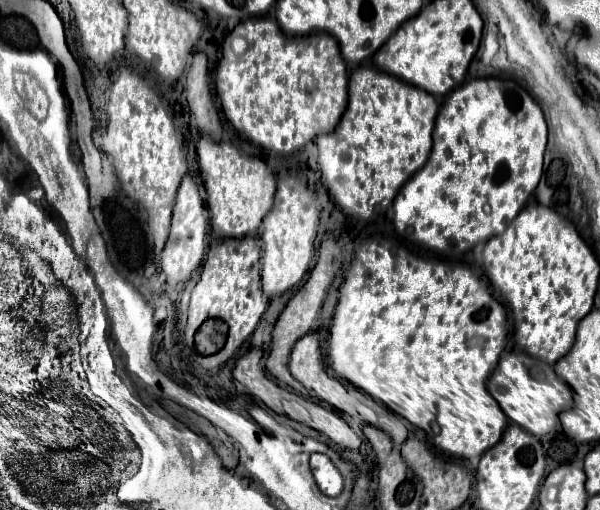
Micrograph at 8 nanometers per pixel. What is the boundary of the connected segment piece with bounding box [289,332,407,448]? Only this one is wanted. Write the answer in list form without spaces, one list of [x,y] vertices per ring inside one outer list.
[[[309,332],[301,338],[301,342],[297,342],[297,346],[293,348],[291,352],[291,362],[289,362],[289,370],[293,374],[293,378],[297,378],[307,390],[313,390],[315,396],[327,404],[331,404],[333,408],[337,408],[339,412],[345,412],[353,418],[361,418],[361,420],[367,420],[369,424],[381,428],[383,432],[387,432],[395,446],[399,448],[405,440],[407,440],[407,428],[405,424],[401,422],[401,418],[397,414],[393,414],[389,408],[381,406],[379,402],[375,402],[369,394],[357,390],[355,386],[343,382],[343,380],[337,380],[337,378],[331,378],[327,372],[325,372],[325,366],[321,366],[323,360],[321,360],[321,350],[319,350],[319,340],[317,340],[317,334],[315,332]]]

